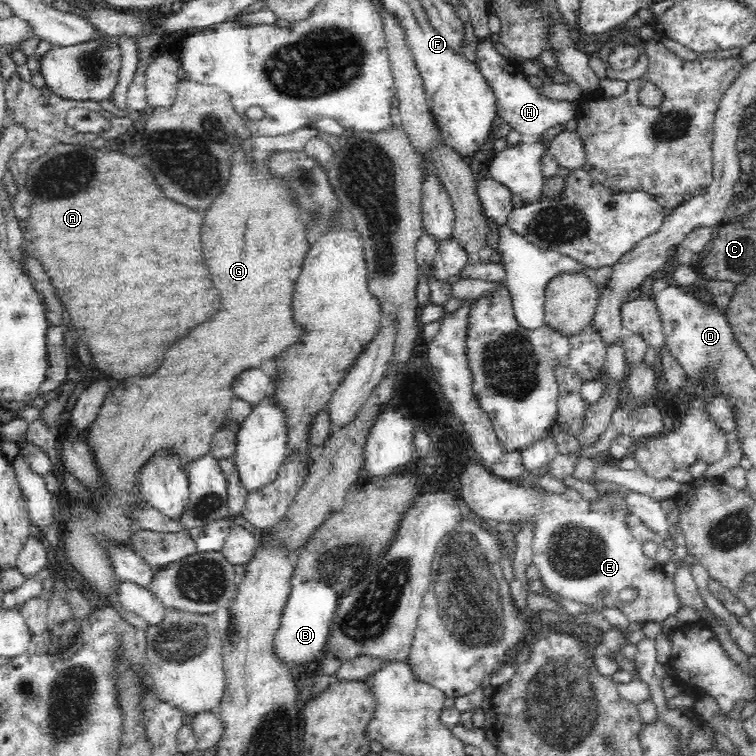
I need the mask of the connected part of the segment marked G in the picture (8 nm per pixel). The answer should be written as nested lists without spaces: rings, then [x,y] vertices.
[[[234,142],[236,150],[232,157],[232,174],[228,186],[224,186],[224,194],[216,198],[212,204],[212,210],[206,212],[204,218],[204,260],[208,262],[210,274],[214,276],[212,282],[220,290],[220,300],[224,300],[220,312],[216,312],[208,322],[202,326],[196,326],[188,336],[180,338],[176,344],[172,344],[166,350],[164,362],[160,370],[156,370],[152,376],[146,378],[126,378],[108,392],[104,404],[100,406],[100,413],[92,425],[88,428],[88,436],[84,446],[90,444],[94,450],[96,462],[110,486],[110,496],[106,500],[96,498],[96,506],[80,504],[80,514],[72,516],[66,528],[64,548],[66,556],[74,564],[74,568],[86,578],[86,582],[92,586],[92,592],[98,598],[106,598],[116,586],[120,586],[122,578],[115,573],[115,564],[111,558],[111,552],[107,546],[122,546],[122,549],[132,549],[132,530],[136,528],[126,514],[130,512],[128,506],[132,502],[140,502],[145,498],[141,477],[143,476],[142,464],[146,464],[158,450],[170,448],[172,454],[182,469],[190,463],[210,453],[209,447],[213,435],[223,429],[227,410],[234,399],[230,388],[236,380],[236,374],[248,370],[248,366],[260,366],[264,360],[276,358],[284,346],[292,346],[296,338],[300,338],[300,330],[292,326],[292,290],[296,284],[296,278],[300,274],[300,266],[304,262],[304,256],[310,250],[311,244],[306,239],[306,228],[300,213],[293,204],[288,206],[288,198],[284,198],[285,182],[272,182],[264,184],[262,180],[270,180],[268,170],[264,170],[264,164],[252,164],[254,160],[249,155],[250,150],[243,147],[240,142]]]

